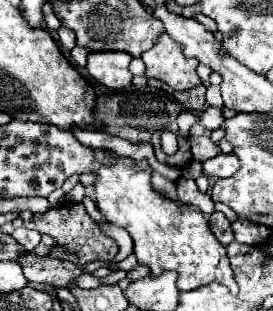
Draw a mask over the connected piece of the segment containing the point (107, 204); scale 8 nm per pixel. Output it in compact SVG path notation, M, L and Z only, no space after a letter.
M113 154L109 166L99 166L91 174L95 176L95 204L111 224L121 226L131 234L135 244L133 252L139 264L151 268L151 274L161 274L165 270L179 272L177 288L181 292L195 290L209 282L225 284L231 294L239 292L225 246L217 242L207 216L189 204L179 204L157 192L151 184L153 168L147 160L115 158Z

